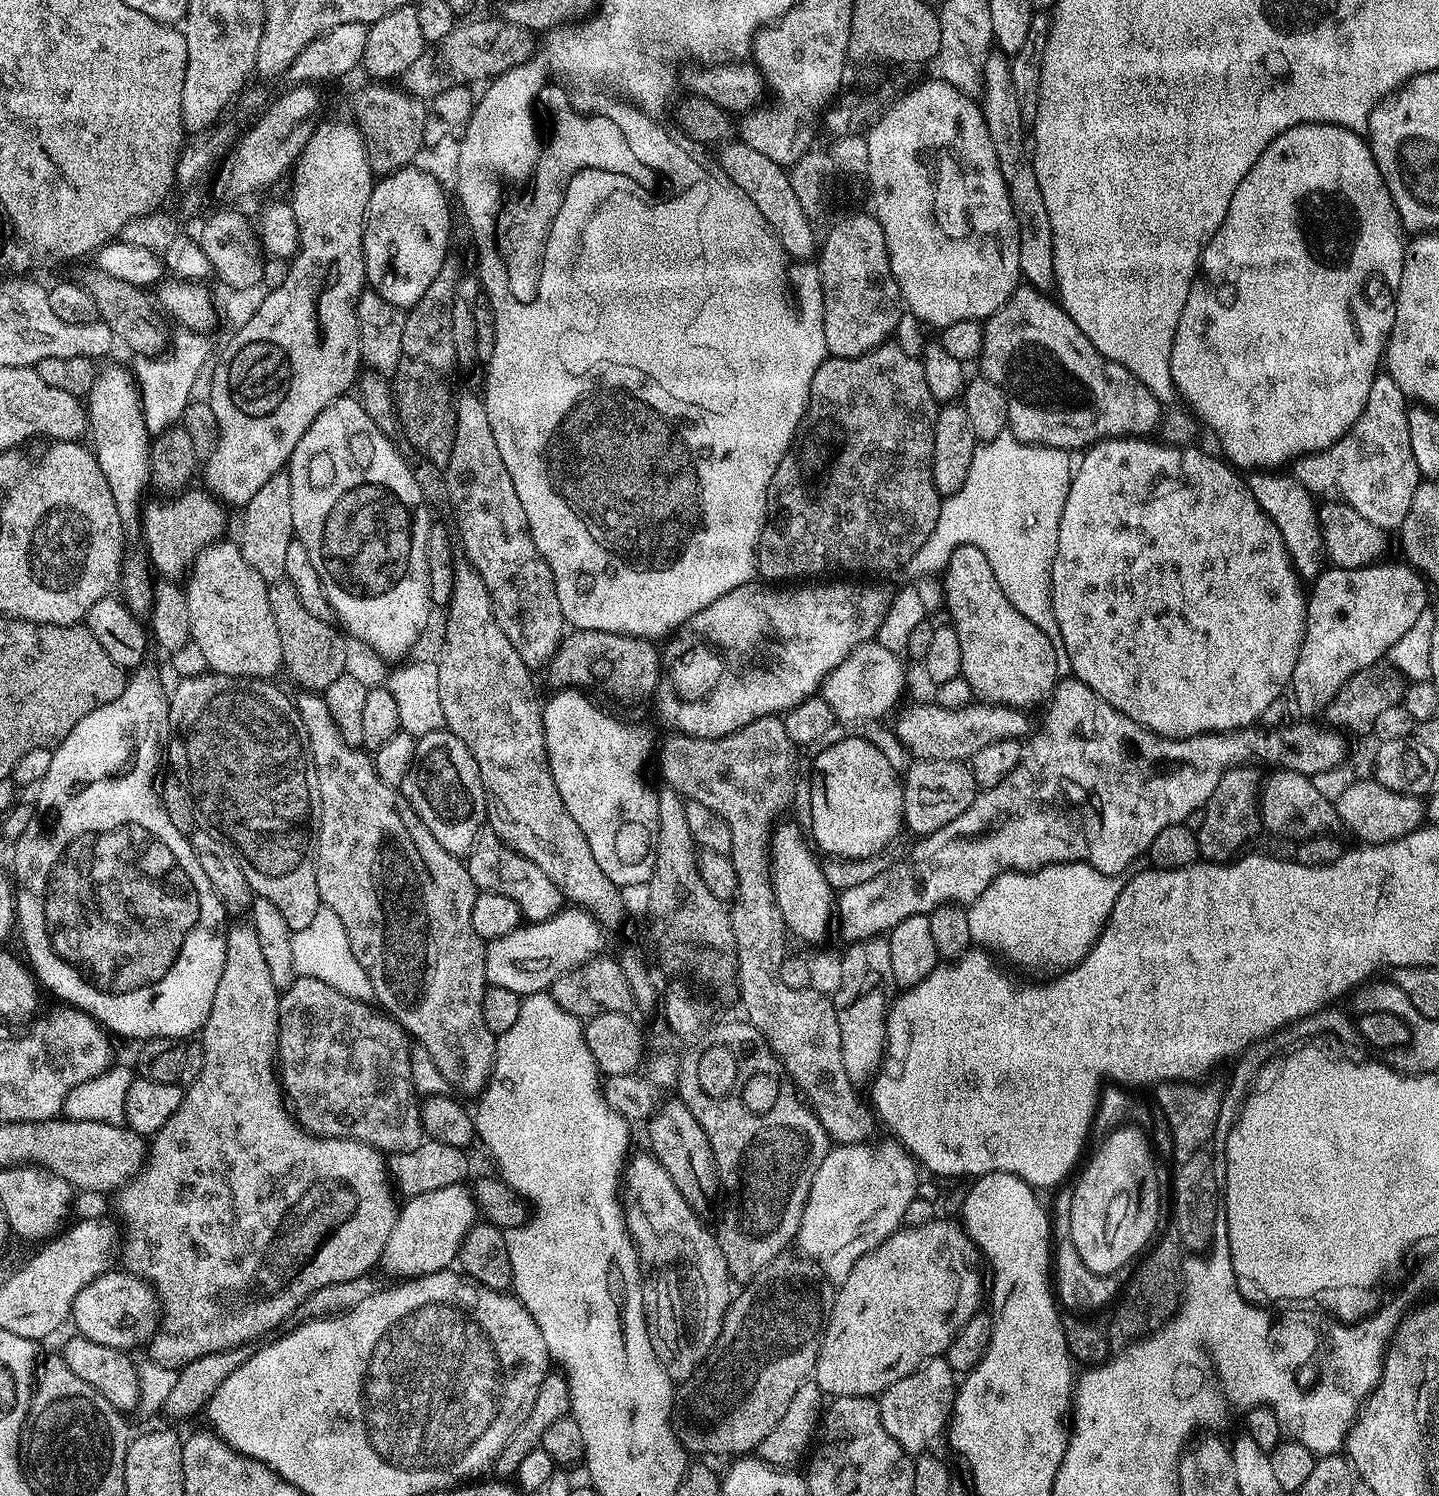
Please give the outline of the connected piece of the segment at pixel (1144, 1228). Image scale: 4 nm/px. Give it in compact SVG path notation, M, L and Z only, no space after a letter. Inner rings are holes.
M1118 1127L1099 1141L1100 1149L1073 1187L1070 1234L1078 1258L1095 1276L1119 1273L1119 1268L1135 1261L1149 1247L1158 1232L1155 1222L1162 1191L1153 1176L1152 1148L1142 1129L1128 1127Z

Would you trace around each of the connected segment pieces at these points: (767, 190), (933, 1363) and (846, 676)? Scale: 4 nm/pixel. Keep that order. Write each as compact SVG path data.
M724 142L719 145L721 168L719 171L735 188L745 192L750 198L750 202L754 202L754 206L758 206L758 214L762 214L762 218L772 230L772 235L783 246L789 257L808 256L811 252L813 255L818 248L818 236L816 240L811 226L808 225L809 213L804 210L803 206L799 204L798 198L795 197L789 173L781 165L770 162L770 158L766 158L766 154L758 154L758 150L754 150L754 146L746 146L742 142L732 143Z
M944 1358L929 1360L906 1378L894 1382L878 1397L886 1434L890 1434L890 1438L894 1438L894 1442L898 1442L898 1446L913 1458L927 1453L931 1449L928 1447L939 1438L940 1432L942 1436L950 1423L957 1387L957 1373Z
M875 642L859 644L840 665L824 679L822 695L837 721L843 720L876 720L884 716L896 704L896 699L904 692L904 668L900 665L901 657L895 652L886 650L886 646Z

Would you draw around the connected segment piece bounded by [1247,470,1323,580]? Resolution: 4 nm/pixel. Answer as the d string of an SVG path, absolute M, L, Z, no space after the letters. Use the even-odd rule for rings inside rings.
M1266 470L1255 471L1247 477L1248 488L1254 494L1259 508L1278 526L1297 573L1303 579L1312 580L1322 571L1320 560L1323 553L1323 538L1319 509L1313 493L1308 492L1293 475L1280 475L1284 474L1275 474Z

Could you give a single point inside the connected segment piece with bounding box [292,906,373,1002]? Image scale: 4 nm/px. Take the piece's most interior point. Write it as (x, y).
(321, 950)

